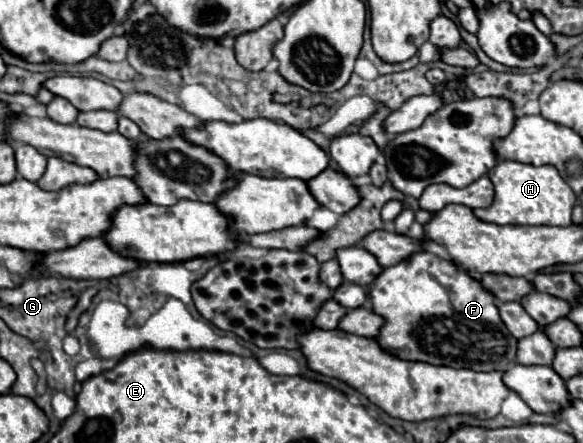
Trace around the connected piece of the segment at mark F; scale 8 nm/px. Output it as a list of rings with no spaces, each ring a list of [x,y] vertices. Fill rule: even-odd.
[[[429,251],[413,253],[399,265],[383,269],[375,283],[367,287],[367,295],[371,299],[373,311],[385,319],[385,325],[377,341],[383,349],[397,355],[399,359],[425,361],[431,365],[447,367],[465,367],[473,371],[507,371],[517,361],[517,339],[511,335],[511,331],[507,331],[505,323],[499,319],[499,309],[491,291],[487,291],[467,271],[459,271],[455,263],[441,259]]]

